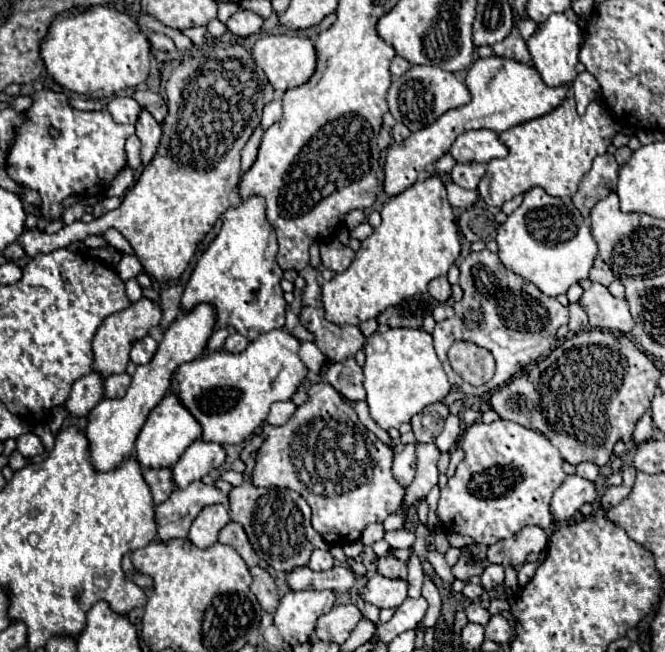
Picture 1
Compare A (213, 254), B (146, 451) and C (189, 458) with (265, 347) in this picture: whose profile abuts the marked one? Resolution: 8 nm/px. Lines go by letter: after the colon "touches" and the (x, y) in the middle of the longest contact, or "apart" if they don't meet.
A: touches (266, 332)
B: touches (189, 411)
C: touches (212, 441)

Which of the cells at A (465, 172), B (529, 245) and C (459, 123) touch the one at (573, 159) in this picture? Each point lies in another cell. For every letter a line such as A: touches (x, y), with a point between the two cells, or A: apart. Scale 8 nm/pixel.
A: touches (482, 176)
B: touches (546, 192)
C: touches (535, 117)

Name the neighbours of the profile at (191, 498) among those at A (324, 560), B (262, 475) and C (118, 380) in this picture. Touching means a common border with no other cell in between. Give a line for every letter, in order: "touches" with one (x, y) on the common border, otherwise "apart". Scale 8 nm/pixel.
A: apart
B: apart
C: apart

